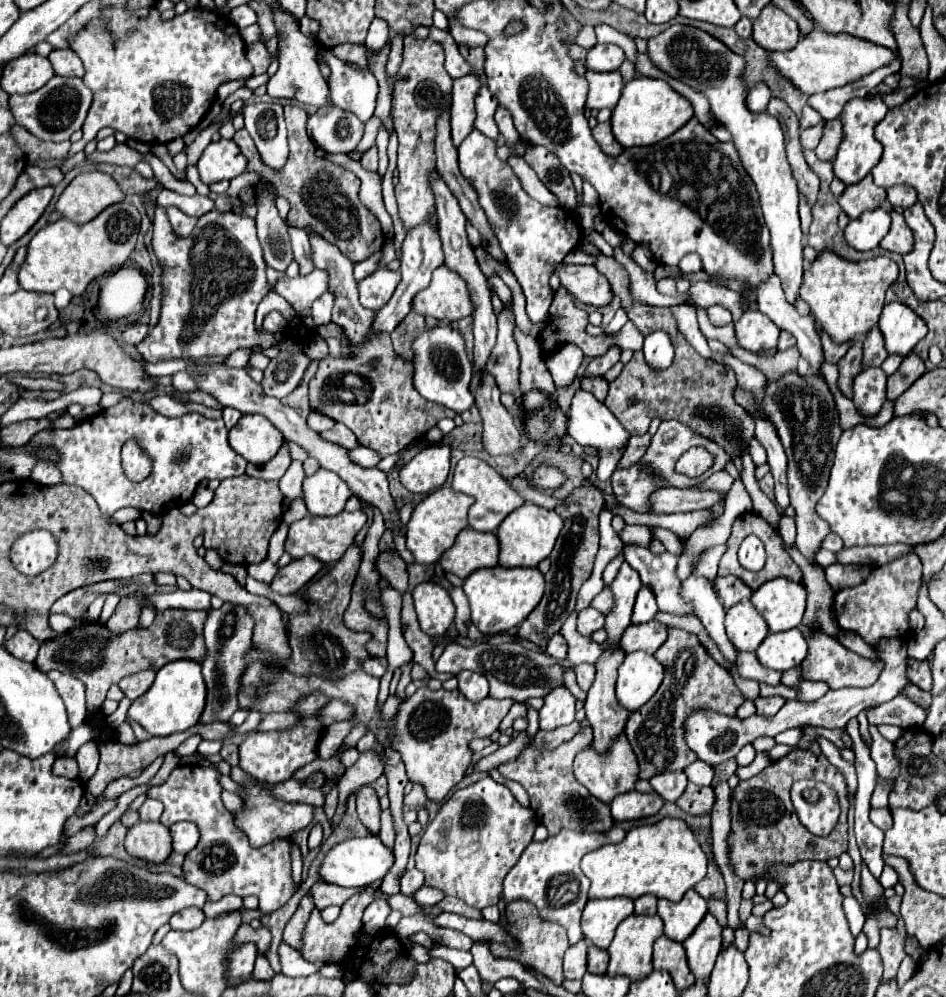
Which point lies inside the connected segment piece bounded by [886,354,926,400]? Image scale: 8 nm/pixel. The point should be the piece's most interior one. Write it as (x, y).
(912, 368)

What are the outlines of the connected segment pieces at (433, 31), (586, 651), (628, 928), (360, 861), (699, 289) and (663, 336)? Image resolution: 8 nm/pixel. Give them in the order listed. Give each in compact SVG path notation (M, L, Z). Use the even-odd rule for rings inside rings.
M430 26L430 38L434 38L434 40L438 40L438 42L444 44L444 52L446 52L446 72L452 78L460 78L460 76L468 76L468 74L478 76L478 72L460 56L458 46L452 40L450 32L442 32L442 30Z
M572 614L566 620L566 624L562 626L560 634L568 642L568 660L572 664L582 664L582 662L596 664L596 660L602 654L602 646L596 644L592 638L586 638L586 636L578 634L578 630L576 630L576 614Z
M632 914L616 930L608 948L608 976L628 976L642 980L652 972L652 944L662 934L660 916Z
M366 836L366 838L350 838L340 844L336 844L322 860L318 876L322 882L344 886L344 888L360 888L366 886L382 876L388 874L388 870L394 864L394 854L388 850L378 836Z
M690 282L688 302L698 304L700 308L708 308L714 304L727 304L727 309L731 309L733 317L741 317L743 314L740 296L736 292L710 282Z
M666 332L648 334L644 340L644 360L652 370L668 368L668 362L674 358L674 346Z

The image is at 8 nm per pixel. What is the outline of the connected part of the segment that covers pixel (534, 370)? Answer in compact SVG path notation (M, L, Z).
M516 326L516 344L518 344L518 352L522 356L522 368L520 368L520 386L522 392L530 392L530 390L542 390L544 394L556 398L556 388L552 382L550 372L546 372L548 368L544 368L542 360L540 360L540 346L536 346L536 338L524 334L518 326Z

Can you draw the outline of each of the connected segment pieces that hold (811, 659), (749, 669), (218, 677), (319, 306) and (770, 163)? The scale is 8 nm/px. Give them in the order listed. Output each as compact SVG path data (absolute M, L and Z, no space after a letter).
M812 634L810 640L808 640L808 646L810 646L808 656L802 662L804 676L808 680L826 682L832 690L848 688L848 686L872 686L876 682L876 678L880 676L882 666L884 666L882 660L872 662L868 658L862 658L862 656L850 652L848 648L844 648L836 638L830 638L830 636L824 636L824 634Z
M740 652L740 660L736 662L736 668L738 668L742 678L752 678L752 680L758 680L758 682L766 682L770 686L780 684L782 672L764 668L754 652Z
M224 602L220 610L210 610L206 626L204 626L204 638L206 638L206 650L208 656L202 664L202 674L208 688L206 708L202 712L200 722L222 722L228 720L238 710L238 688L240 688L240 676L244 674L248 660L246 652L252 644L252 616L248 616L248 610L238 604Z
M325 292L314 304L312 304L312 316L316 324L328 324L331 322L332 306L334 306L334 295Z
M674 24L660 36L648 40L648 56L658 68L668 72L672 78L682 80L694 90L706 94L716 120L732 132L732 142L738 148L740 160L760 192L764 220L770 230L774 272L782 280L786 300L794 304L798 300L798 288L802 284L802 230L798 218L796 180L786 160L784 134L780 122L766 112L752 114L744 104L746 88L740 78L744 60L738 54L730 52L724 44L720 44L720 40L712 38L710 34L682 24Z

